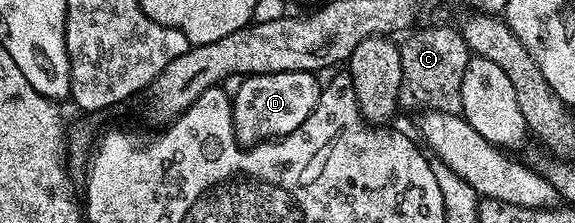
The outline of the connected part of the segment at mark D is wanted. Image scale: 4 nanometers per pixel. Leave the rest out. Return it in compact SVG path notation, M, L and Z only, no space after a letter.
M272 72L243 77L239 90L232 94L234 131L239 143L248 147L296 132L320 100L323 83L318 78L314 72Z

